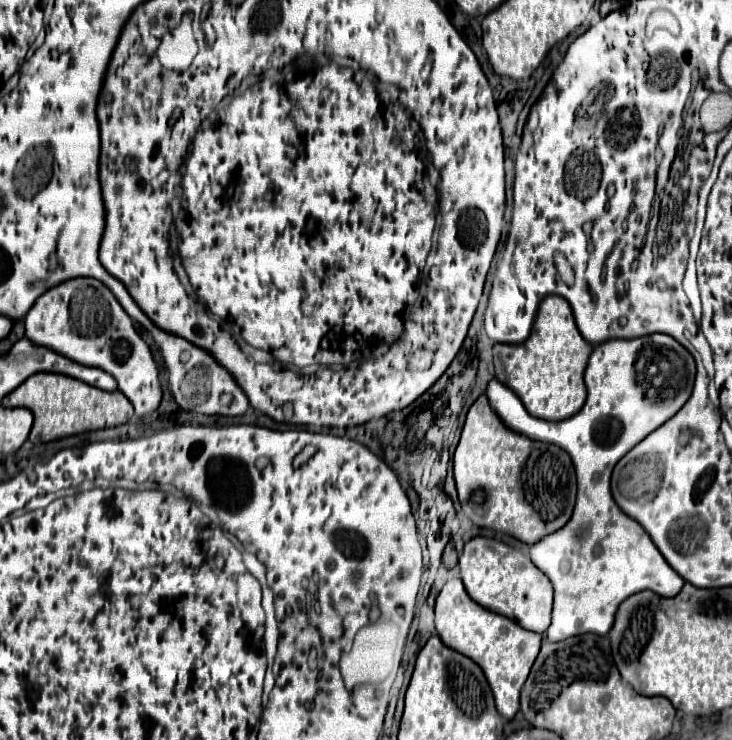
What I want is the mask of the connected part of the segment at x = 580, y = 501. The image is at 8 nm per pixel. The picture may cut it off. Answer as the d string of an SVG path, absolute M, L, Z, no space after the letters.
M649 334L649 336L635 338L635 340L607 340L603 344L597 344L593 348L593 354L591 354L587 370L584 372L587 402L575 416L561 420L561 422L549 422L549 420L541 420L541 418L527 414L523 402L519 402L515 392L511 392L499 380L489 382L487 396L501 420L511 430L525 434L531 440L561 446L573 458L573 464L577 470L579 490L577 490L577 504L575 504L571 520L561 530L547 534L543 540L539 540L531 546L533 564L543 574L549 576L549 580L555 588L553 620L545 632L547 640L561 642L571 636L579 636L579 634L587 634L587 632L605 636L613 626L613 618L615 618L619 604L625 598L629 598L631 594L637 594L641 590L655 590L655 594L659 594L659 596L675 596L683 588L685 580L667 564L663 554L653 544L651 536L641 528L639 522L629 518L615 504L611 490L609 490L609 478L613 472L613 466L633 446L637 446L645 436L649 436L653 430L657 430L661 424L665 424L671 416L675 416L675 412L689 400L691 390L693 390L693 380L695 380L693 356L671 336Z

